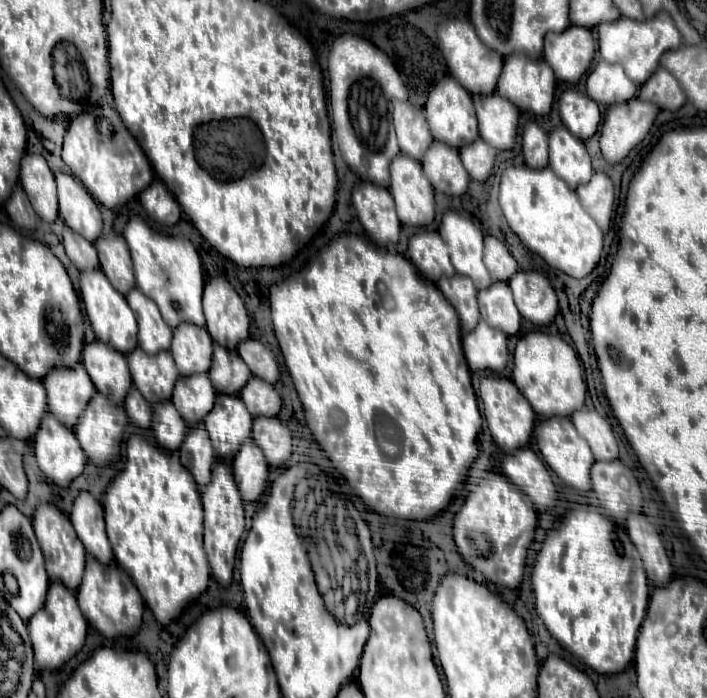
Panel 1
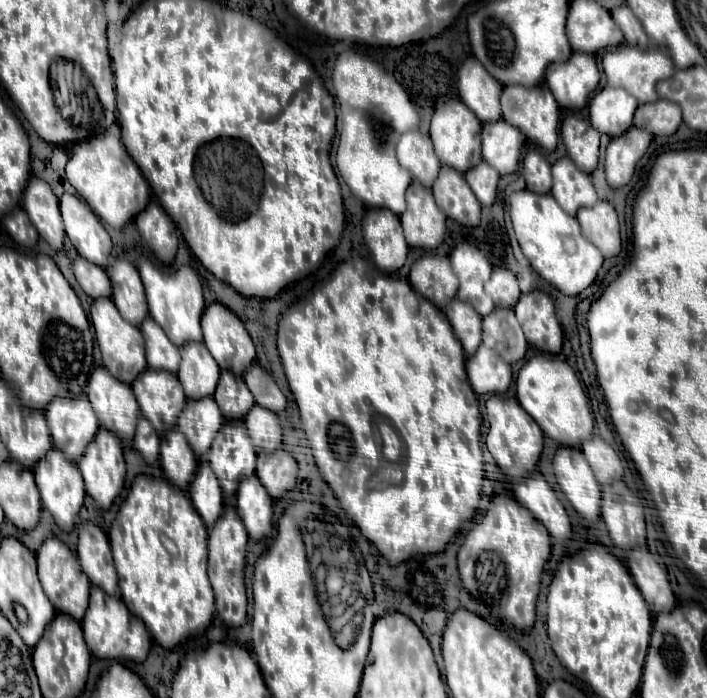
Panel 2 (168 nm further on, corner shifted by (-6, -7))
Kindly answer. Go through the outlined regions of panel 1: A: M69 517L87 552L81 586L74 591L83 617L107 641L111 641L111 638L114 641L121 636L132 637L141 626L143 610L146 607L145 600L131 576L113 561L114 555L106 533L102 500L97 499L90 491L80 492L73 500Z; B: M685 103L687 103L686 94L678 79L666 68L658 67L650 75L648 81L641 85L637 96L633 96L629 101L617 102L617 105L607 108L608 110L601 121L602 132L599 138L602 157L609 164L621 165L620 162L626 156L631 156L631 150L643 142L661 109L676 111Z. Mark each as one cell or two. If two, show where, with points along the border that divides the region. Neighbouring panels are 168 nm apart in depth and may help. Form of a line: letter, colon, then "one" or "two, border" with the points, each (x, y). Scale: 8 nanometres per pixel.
A: two, border (87, 554), (89, 553), (96, 557), (103, 564), (112, 561)
B: two, border (636, 96), (653, 102), (660, 109)

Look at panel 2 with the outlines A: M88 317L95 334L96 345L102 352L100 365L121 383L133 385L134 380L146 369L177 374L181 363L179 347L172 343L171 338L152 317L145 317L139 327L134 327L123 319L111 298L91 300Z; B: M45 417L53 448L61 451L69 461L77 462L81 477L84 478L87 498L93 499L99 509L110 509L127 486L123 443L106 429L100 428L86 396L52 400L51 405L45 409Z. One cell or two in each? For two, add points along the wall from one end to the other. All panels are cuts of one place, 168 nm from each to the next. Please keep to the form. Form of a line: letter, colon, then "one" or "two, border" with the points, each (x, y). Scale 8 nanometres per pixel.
A: two, border (139, 327), (144, 343), (145, 359), (149, 368)
B: two, border (99, 427), (87, 445), (77, 462)

